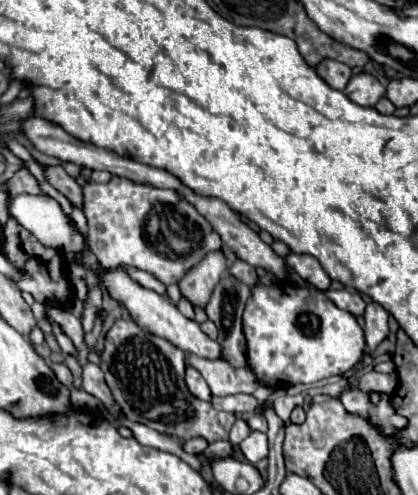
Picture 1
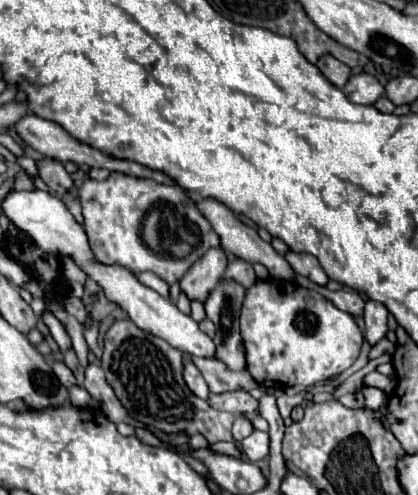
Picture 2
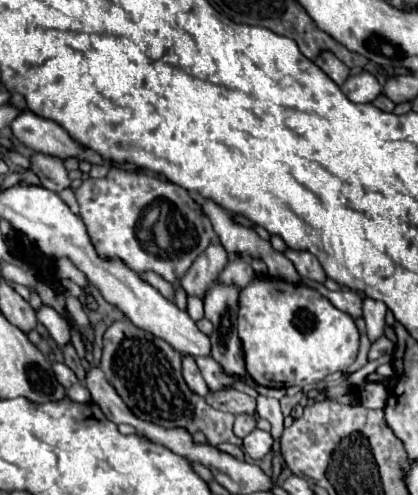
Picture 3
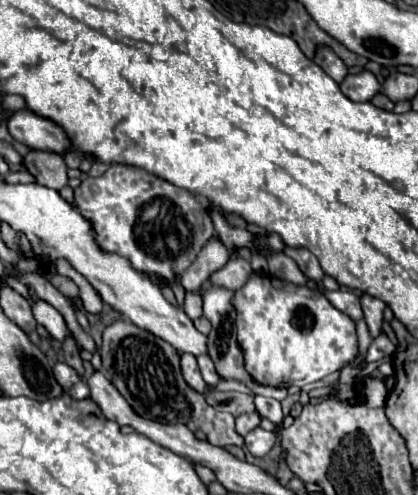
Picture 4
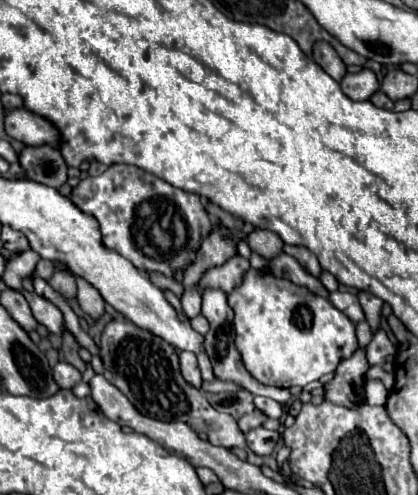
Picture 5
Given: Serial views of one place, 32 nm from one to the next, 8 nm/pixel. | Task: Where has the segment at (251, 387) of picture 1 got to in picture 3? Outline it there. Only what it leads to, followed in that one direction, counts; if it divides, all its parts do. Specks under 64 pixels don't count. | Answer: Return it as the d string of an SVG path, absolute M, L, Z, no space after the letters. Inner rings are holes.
M211 356L196 357L196 364L198 364L198 368L200 368L200 372L202 372L210 390L222 390L222 386L236 380L236 378L226 376L224 372L220 372L220 366L212 360Z

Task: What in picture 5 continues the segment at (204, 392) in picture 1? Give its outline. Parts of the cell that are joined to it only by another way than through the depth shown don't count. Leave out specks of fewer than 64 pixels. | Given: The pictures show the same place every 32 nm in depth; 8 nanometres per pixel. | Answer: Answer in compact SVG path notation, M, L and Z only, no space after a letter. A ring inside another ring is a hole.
M180 352L180 370L182 370L182 376L188 384L200 388L202 378L200 378L200 370L198 370L198 362L196 362L194 352Z

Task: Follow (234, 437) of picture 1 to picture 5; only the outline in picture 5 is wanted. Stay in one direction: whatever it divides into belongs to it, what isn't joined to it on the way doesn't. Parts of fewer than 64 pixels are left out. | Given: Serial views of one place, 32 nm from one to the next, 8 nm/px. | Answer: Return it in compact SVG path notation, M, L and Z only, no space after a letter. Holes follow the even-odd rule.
M256 408L252 414L242 416L242 418L238 420L238 426L240 426L240 430L246 434L248 430L262 426L262 424L264 424L264 420L268 420L268 416L266 416L262 410L258 410L258 408Z

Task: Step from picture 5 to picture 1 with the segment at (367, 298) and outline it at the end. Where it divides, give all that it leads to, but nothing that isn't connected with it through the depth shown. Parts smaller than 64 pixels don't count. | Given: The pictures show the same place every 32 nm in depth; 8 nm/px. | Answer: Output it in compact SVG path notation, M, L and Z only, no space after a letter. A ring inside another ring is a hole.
M370 302L366 306L364 320L366 320L366 326L364 326L366 346L374 350L388 336L388 312L380 304Z

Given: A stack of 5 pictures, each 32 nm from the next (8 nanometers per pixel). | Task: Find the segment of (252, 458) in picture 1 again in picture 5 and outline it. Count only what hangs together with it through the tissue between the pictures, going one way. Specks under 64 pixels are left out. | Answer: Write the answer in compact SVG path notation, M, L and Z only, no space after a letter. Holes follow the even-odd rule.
M258 426L254 430L250 430L246 434L246 442L248 442L248 448L260 456L266 456L266 454L272 454L272 450L276 448L280 440L280 434L274 432L274 430L266 430L264 426Z

